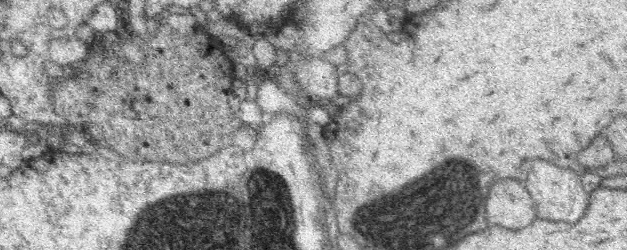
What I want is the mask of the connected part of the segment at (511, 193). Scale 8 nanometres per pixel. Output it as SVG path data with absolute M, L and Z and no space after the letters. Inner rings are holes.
M496 181L490 187L490 195L486 199L486 215L488 221L508 227L522 229L528 227L536 219L536 209L532 197L524 189L520 181ZM520 215L520 225L518 225Z

